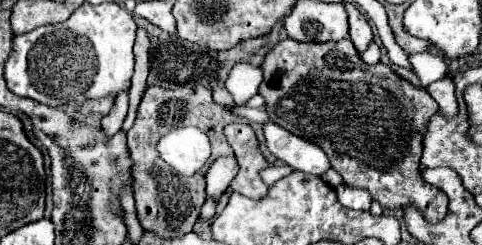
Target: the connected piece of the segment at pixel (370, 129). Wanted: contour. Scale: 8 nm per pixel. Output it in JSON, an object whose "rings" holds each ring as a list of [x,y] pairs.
{"rings":[[[286,38],[266,54],[262,70],[264,80],[258,94],[262,94],[266,100],[266,112],[270,120],[288,132],[320,146],[328,154],[330,166],[342,176],[346,186],[368,190],[372,202],[378,202],[388,210],[414,206],[426,220],[430,220],[430,224],[438,224],[446,216],[448,196],[440,192],[440,188],[428,184],[420,176],[418,168],[424,128],[428,128],[428,120],[438,110],[436,100],[426,90],[412,86],[382,62],[374,66],[364,64],[352,40],[348,38],[324,44],[296,42]]]}

